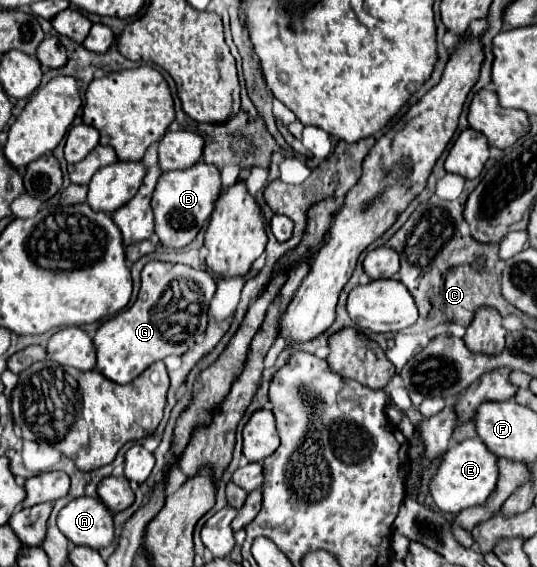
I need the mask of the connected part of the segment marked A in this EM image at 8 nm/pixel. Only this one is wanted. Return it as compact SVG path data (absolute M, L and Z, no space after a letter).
M91 496L71 500L59 512L57 526L77 546L101 550L113 542L113 514Z

